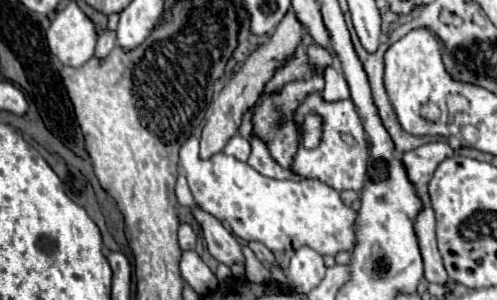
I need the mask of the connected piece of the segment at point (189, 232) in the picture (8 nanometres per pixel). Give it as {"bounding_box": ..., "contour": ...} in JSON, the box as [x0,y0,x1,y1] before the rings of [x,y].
{"bounding_box":[179,224,195,250],"contour":[[[189,224],[179,226],[179,246],[181,246],[181,250],[193,250],[195,248],[195,232]]]}

